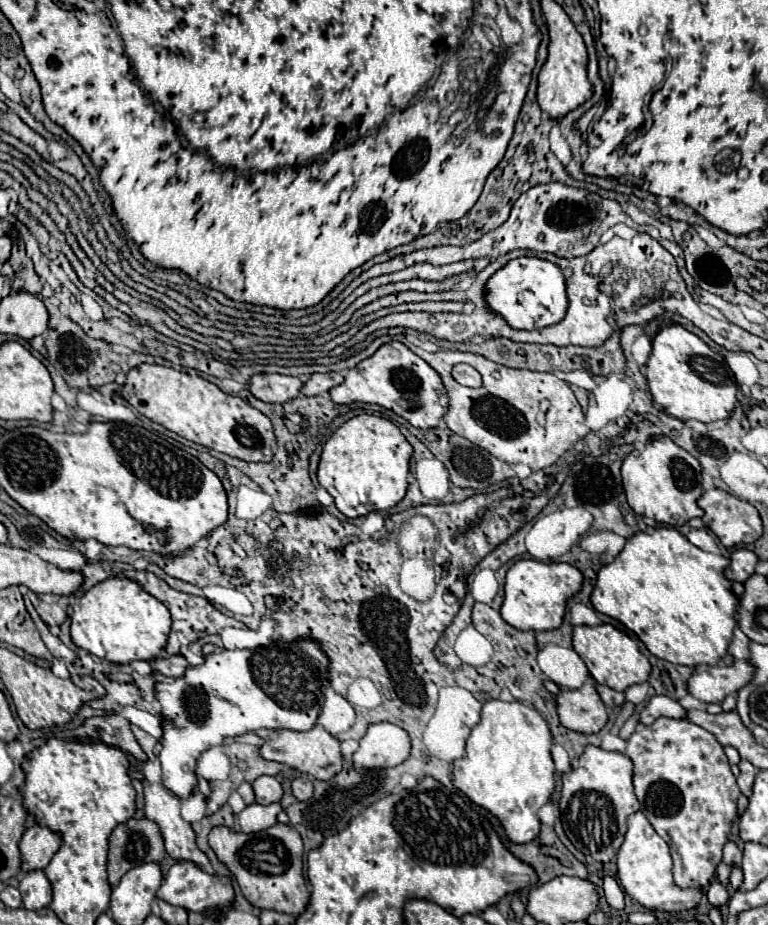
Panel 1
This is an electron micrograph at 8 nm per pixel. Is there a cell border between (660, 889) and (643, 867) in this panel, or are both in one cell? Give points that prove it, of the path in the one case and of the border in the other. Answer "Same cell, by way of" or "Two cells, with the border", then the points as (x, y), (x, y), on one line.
Same cell, by way of (654, 878)

